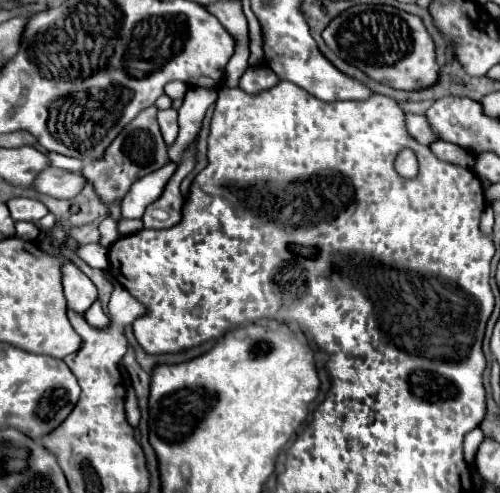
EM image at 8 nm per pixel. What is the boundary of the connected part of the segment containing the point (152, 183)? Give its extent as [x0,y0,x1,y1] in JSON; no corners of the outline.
[119,161,177,221]

